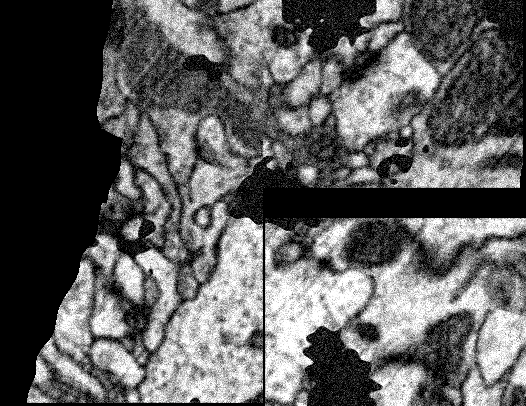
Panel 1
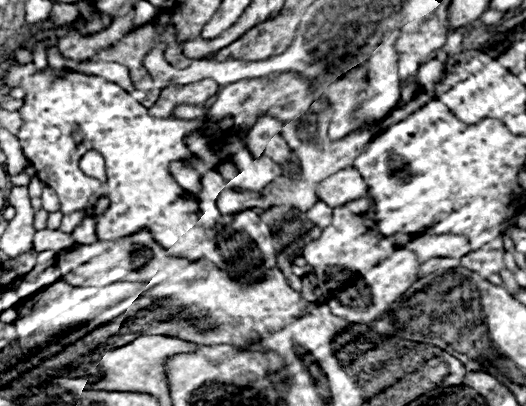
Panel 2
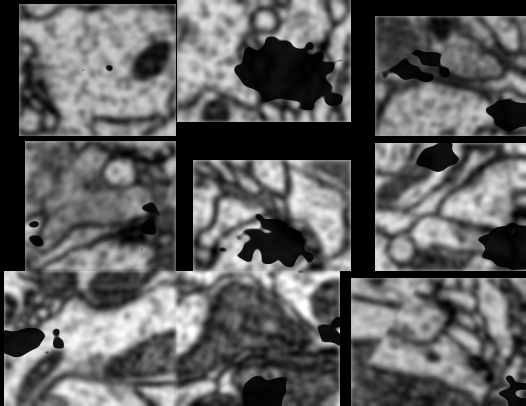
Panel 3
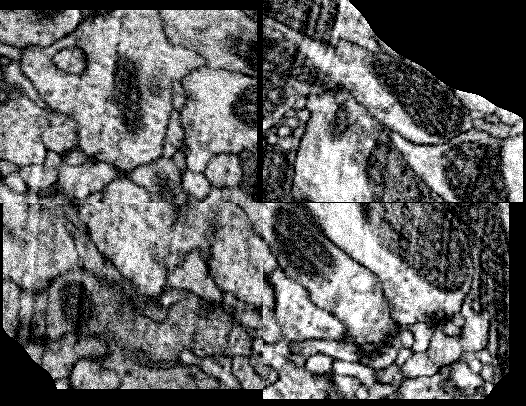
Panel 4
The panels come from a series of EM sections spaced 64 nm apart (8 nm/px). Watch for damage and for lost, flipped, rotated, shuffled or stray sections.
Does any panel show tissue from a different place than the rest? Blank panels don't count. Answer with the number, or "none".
none

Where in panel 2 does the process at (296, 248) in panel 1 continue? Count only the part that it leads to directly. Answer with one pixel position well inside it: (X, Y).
(189, 180)

